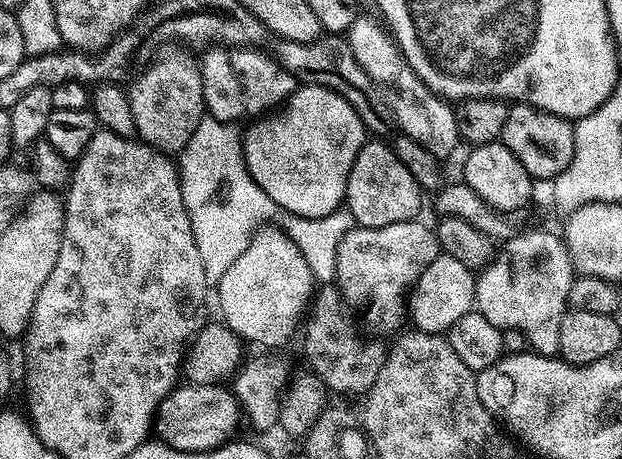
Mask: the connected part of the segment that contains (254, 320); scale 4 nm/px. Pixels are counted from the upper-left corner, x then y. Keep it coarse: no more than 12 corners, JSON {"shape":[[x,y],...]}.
{"shape":[[284,233],[256,235],[217,283],[244,343],[283,346],[313,297]]}

